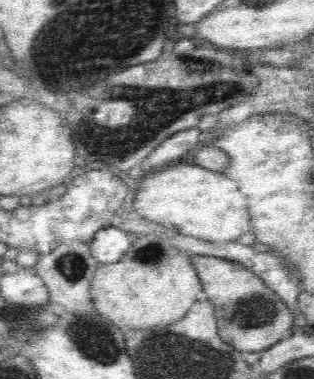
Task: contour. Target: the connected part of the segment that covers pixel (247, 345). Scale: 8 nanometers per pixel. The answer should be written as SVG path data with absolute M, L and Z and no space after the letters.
M195 256L193 260L202 284L201 298L214 306L223 342L229 342L237 351L263 353L292 333L294 314L252 270L237 261L229 262L213 256Z

